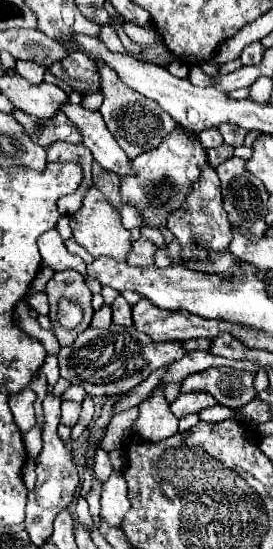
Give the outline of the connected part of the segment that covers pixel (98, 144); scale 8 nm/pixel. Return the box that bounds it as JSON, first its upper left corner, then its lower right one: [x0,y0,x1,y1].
[60,103,128,175]

